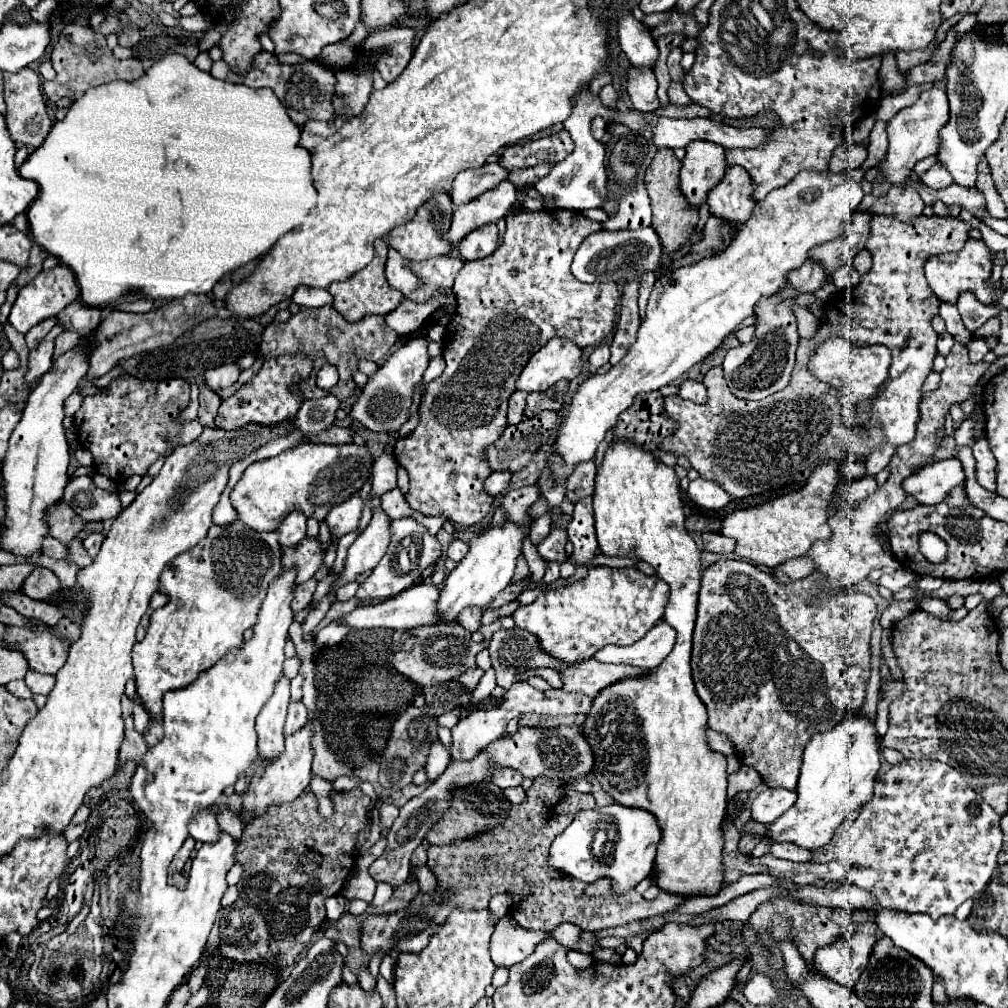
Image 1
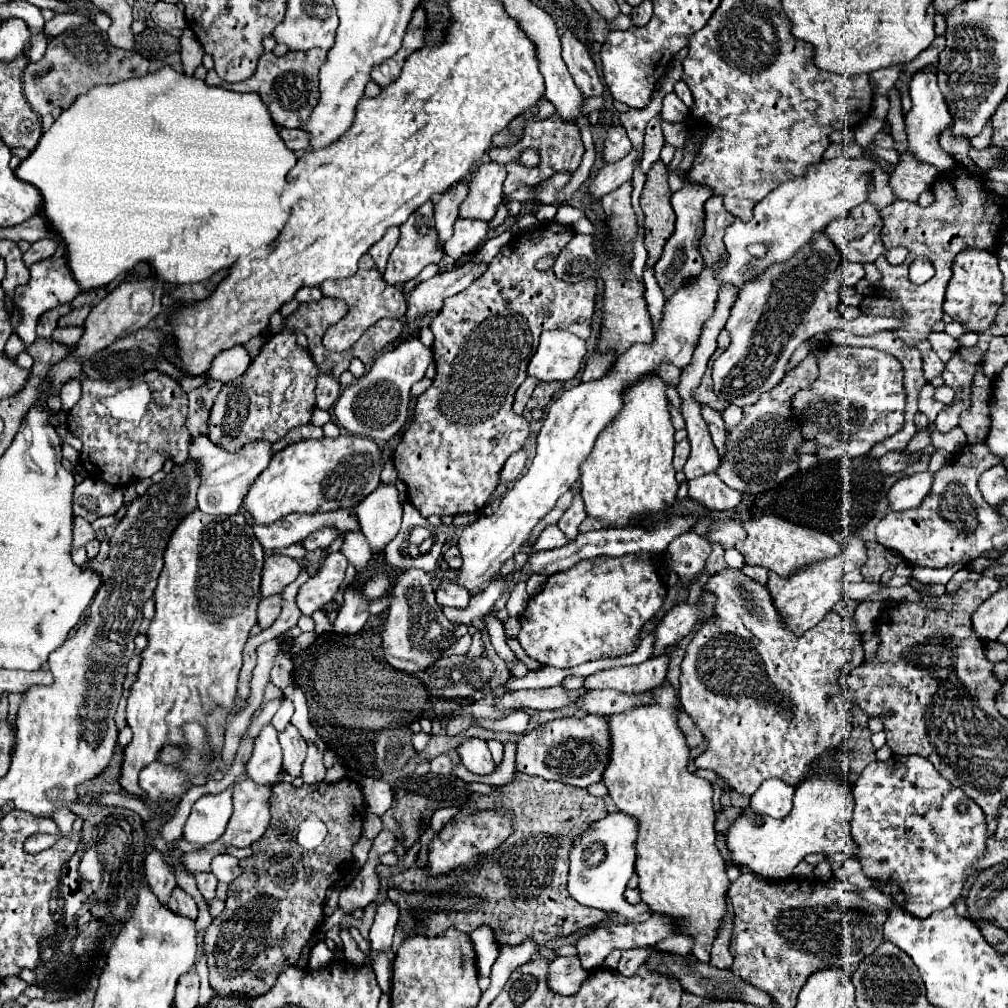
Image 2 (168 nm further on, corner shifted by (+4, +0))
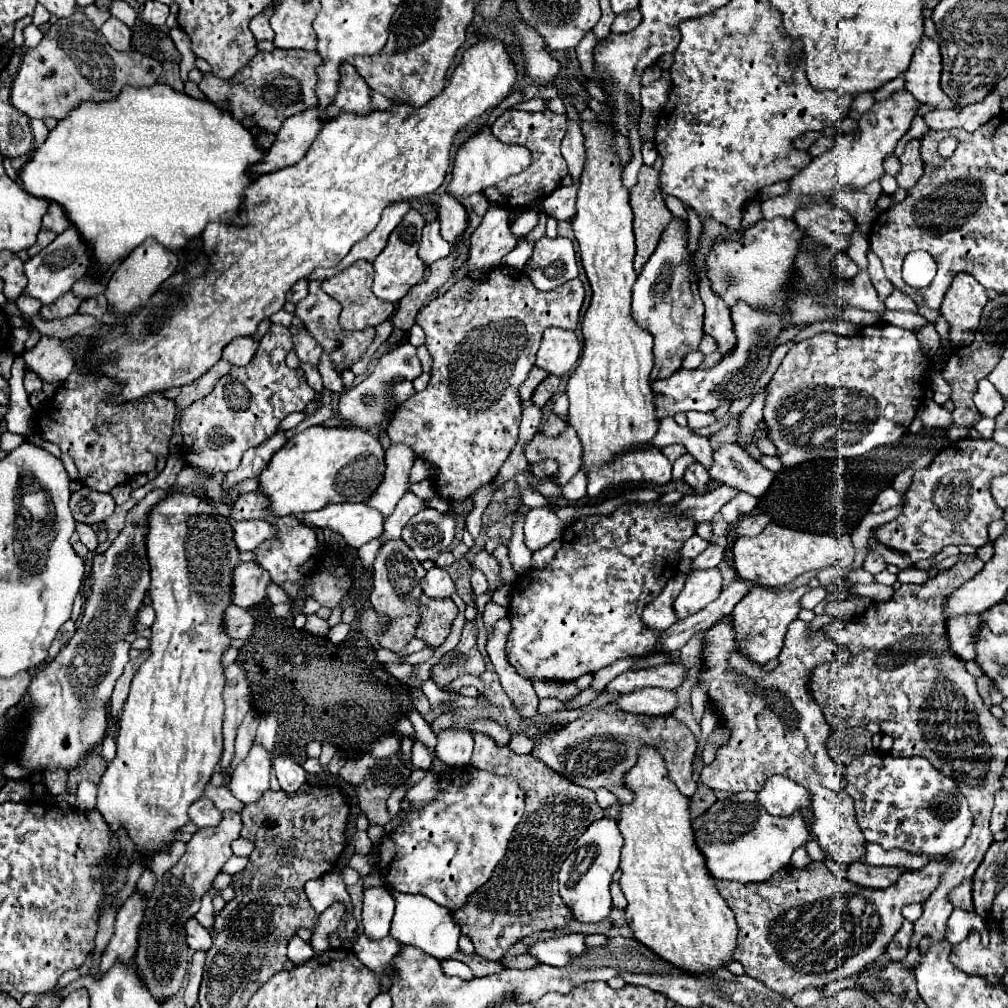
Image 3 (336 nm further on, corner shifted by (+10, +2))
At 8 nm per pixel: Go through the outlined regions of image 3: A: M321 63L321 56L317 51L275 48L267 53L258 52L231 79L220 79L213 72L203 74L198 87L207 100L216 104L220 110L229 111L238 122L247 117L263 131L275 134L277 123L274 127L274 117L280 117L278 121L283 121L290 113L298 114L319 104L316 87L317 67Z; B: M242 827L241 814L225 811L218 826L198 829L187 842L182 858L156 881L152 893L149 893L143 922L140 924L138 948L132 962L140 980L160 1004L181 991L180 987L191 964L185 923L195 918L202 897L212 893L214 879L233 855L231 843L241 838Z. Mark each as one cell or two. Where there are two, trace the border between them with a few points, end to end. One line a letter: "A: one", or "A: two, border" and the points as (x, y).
A: one
B: one

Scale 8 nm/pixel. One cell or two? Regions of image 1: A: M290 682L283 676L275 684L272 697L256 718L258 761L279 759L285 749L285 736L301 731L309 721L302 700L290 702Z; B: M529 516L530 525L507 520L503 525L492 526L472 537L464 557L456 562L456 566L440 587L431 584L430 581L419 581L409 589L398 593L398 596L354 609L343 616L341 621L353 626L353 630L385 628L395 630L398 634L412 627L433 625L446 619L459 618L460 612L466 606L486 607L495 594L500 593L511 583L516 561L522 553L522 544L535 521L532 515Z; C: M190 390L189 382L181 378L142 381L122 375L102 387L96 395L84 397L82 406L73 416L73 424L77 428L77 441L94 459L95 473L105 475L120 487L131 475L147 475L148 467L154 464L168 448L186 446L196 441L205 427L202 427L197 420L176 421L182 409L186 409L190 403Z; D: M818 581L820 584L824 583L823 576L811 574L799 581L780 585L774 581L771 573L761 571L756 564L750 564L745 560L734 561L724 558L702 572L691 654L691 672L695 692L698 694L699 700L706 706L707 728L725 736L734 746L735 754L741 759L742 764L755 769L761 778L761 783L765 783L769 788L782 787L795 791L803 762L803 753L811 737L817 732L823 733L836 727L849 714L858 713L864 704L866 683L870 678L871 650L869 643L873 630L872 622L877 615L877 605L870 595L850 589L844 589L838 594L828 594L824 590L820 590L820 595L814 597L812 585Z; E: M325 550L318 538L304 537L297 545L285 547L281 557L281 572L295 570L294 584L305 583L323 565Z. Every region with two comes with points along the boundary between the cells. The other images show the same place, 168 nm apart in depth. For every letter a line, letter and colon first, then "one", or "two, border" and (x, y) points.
A: two, border (289, 701), (282, 728), (282, 732), (285, 735)
B: two, border (440, 587), (436, 605), (446, 618)
C: one
D: one
E: one

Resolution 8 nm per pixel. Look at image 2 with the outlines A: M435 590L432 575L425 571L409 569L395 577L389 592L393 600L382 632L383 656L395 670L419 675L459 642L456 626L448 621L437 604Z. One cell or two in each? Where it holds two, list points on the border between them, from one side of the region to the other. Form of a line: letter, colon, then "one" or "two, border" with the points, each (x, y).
A: one

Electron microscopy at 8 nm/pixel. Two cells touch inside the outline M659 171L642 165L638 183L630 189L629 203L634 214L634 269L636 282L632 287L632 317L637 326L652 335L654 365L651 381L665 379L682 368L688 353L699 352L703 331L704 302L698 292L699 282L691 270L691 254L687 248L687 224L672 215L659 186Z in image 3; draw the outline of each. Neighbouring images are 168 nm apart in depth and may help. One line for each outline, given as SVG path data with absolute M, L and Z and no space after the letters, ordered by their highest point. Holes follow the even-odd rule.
M644 164L640 167L638 173L638 183L629 191L629 203L634 214L633 231L636 247L633 266L637 274L642 272L644 265L646 265L650 256L654 254L662 233L664 233L669 223L675 219L668 206L666 206L663 191L660 191L659 176L659 171L655 171L652 166Z
M675 218L662 233L654 254L650 256L632 287L632 317L637 326L652 335L654 365L651 381L665 379L682 368L688 353L699 352L703 331L704 302L698 292L699 282L691 270L687 248L687 224Z

